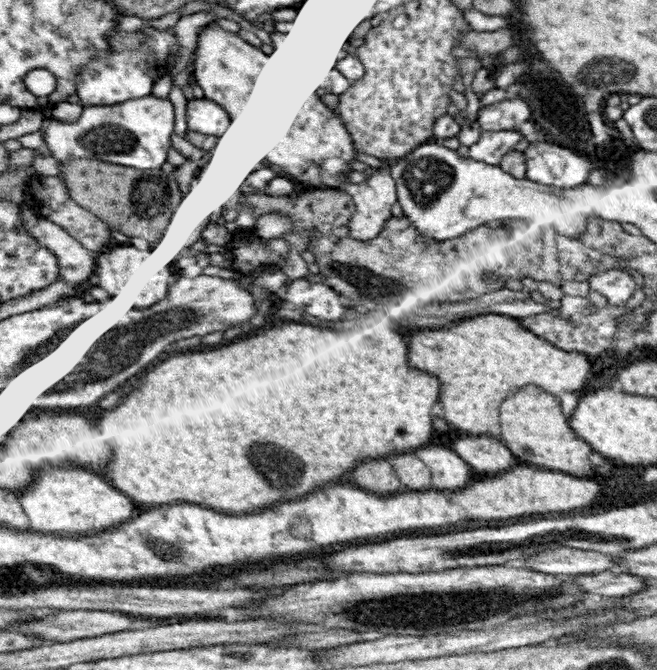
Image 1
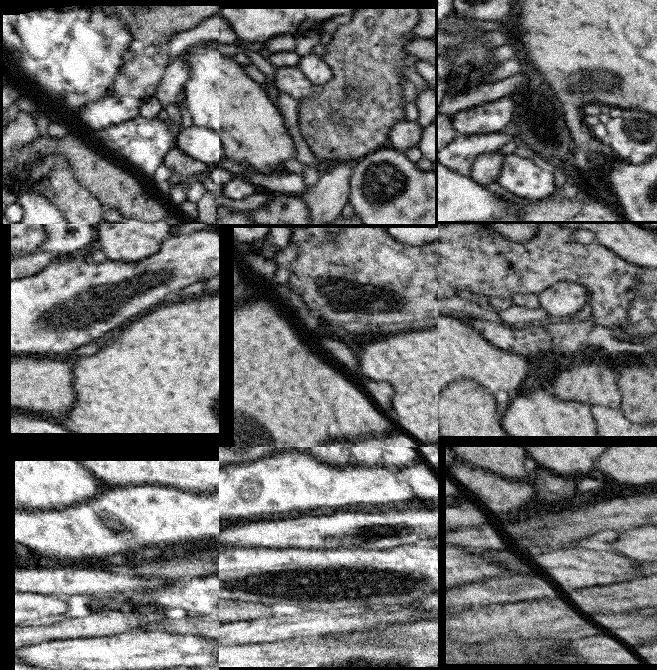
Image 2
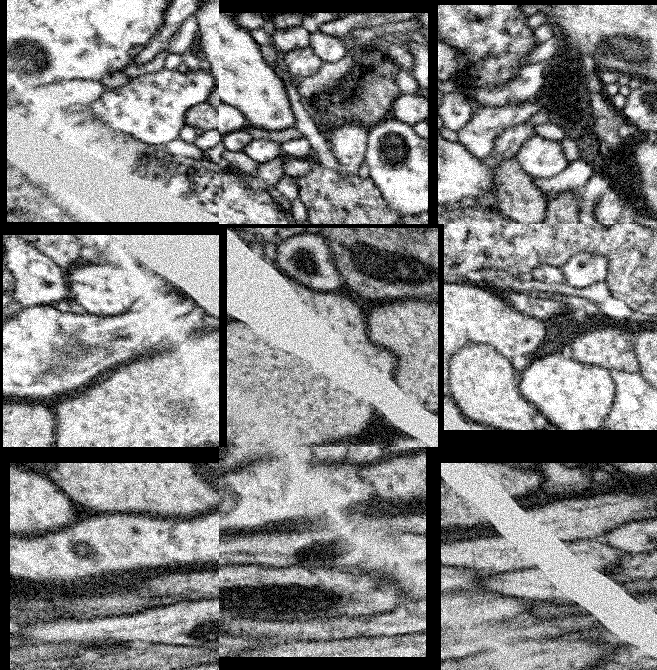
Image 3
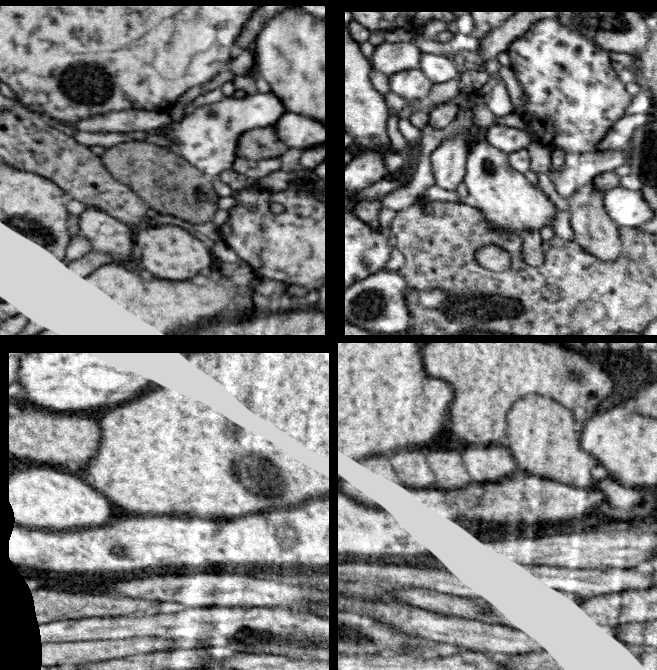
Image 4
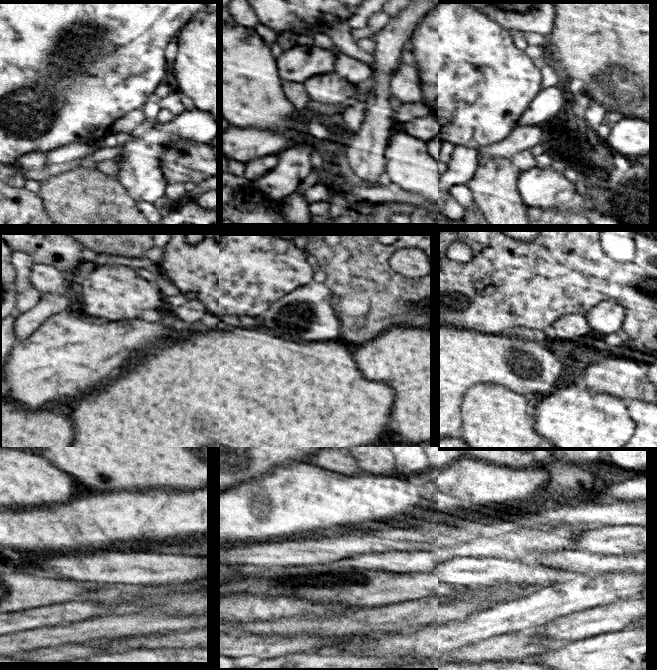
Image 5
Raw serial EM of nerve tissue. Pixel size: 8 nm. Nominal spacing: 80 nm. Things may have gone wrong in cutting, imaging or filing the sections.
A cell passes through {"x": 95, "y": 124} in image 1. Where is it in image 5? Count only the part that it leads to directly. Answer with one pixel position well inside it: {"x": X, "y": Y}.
{"x": 141, "y": 172}

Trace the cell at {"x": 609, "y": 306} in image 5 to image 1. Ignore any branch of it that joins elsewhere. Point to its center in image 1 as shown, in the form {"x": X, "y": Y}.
{"x": 617, "y": 287}

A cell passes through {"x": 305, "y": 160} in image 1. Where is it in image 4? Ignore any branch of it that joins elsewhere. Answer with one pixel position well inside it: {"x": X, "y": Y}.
{"x": 305, "y": 68}

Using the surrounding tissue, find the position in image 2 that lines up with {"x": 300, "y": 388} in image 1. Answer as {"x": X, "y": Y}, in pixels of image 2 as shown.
{"x": 284, "y": 369}

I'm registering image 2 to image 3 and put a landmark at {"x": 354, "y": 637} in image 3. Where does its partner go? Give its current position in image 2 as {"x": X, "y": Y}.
{"x": 380, "y": 617}

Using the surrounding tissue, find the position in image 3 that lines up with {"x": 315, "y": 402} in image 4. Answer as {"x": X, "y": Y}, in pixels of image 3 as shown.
{"x": 242, "y": 384}

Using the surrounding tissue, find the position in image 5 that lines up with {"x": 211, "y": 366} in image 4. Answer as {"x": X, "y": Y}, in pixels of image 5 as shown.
{"x": 161, "y": 383}

